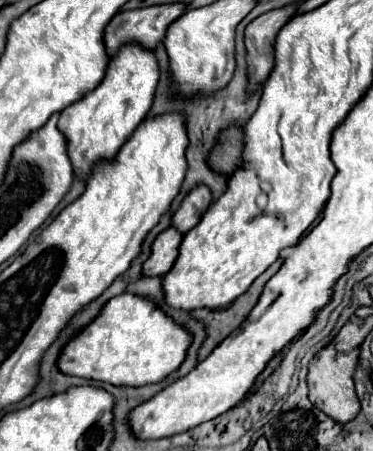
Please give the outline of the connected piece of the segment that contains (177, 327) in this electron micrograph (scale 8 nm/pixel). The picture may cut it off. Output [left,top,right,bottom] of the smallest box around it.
[58,293,192,385]

